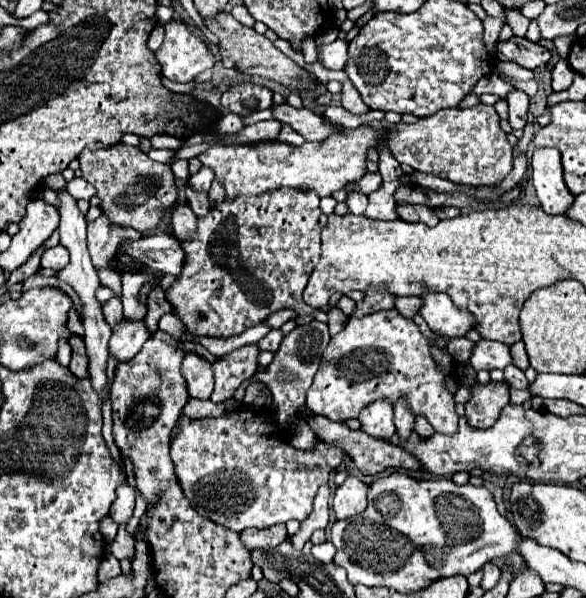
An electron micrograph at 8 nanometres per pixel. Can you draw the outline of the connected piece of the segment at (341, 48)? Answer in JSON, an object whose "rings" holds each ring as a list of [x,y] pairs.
{"rings":[[[336,39],[334,43],[320,47],[318,49],[318,59],[328,69],[344,69],[344,65],[348,61],[348,41],[346,39]]]}

